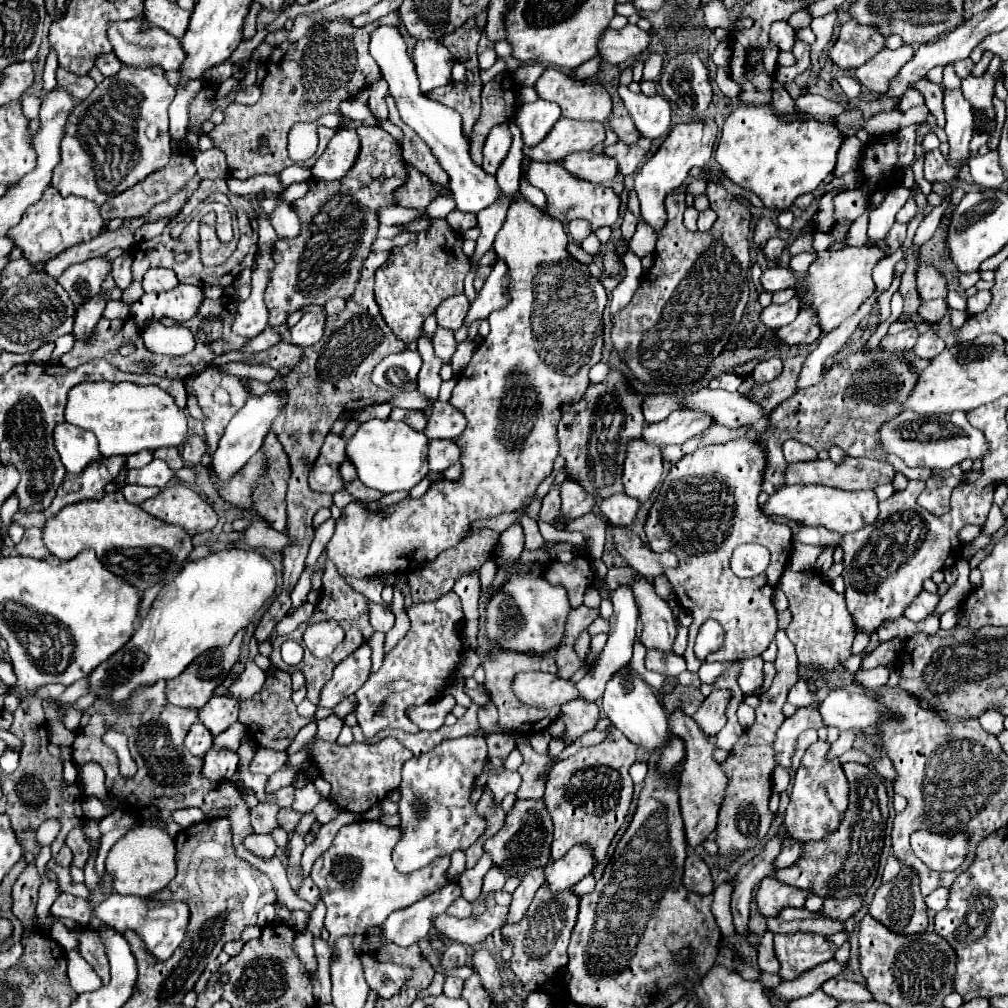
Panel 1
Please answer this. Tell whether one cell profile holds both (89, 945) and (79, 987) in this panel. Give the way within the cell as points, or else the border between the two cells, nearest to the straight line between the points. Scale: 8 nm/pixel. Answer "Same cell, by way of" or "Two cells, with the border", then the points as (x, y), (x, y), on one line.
Two cells, with the border (77, 950), (79, 950), (80, 955), (93, 967), (93, 970), (100, 976), (100, 979), (102, 980), (103, 984)

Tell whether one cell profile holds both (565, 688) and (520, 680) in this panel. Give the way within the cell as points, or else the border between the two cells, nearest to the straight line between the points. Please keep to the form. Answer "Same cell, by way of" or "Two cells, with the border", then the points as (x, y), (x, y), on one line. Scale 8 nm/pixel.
Same cell, by way of (522, 682)

